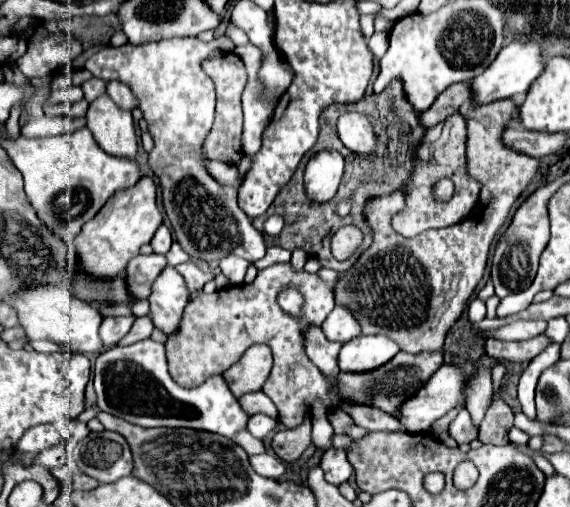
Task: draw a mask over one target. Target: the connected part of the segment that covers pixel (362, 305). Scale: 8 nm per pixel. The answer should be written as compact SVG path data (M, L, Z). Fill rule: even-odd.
M458 82L434 100L430 110L422 114L422 124L434 126L454 112L468 116L468 174L484 184L474 216L448 228L426 230L416 238L378 234L378 200L374 198L364 210L374 230L374 242L334 286L336 302L352 310L362 326L362 334L384 334L392 338L400 350L410 354L442 350L448 330L462 316L472 292L482 280L490 246L504 226L512 204L530 186L540 168L536 158L506 148L502 140L504 128L518 114L514 100L494 100L474 106L472 86ZM412 256L422 266L424 278L418 278Z

